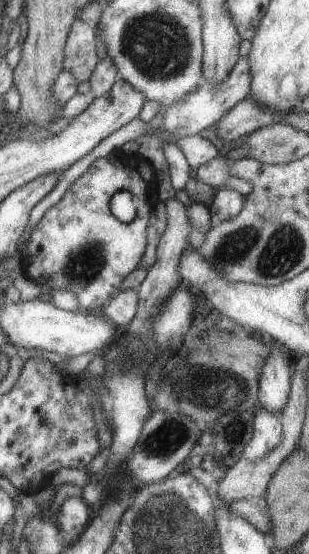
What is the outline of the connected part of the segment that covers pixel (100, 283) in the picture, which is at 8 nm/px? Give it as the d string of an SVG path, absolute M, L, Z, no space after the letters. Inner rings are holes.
M115 151L93 161L89 169L71 183L59 202L45 211L27 239L30 255L23 258L22 270L25 276L49 291L73 293L79 308L99 313L110 297L117 293L121 281L139 266L146 247L149 214L158 201L158 184L152 165L138 153L125 155ZM123 191L129 191L136 198L136 215L131 222L119 222L110 211L113 193Z

